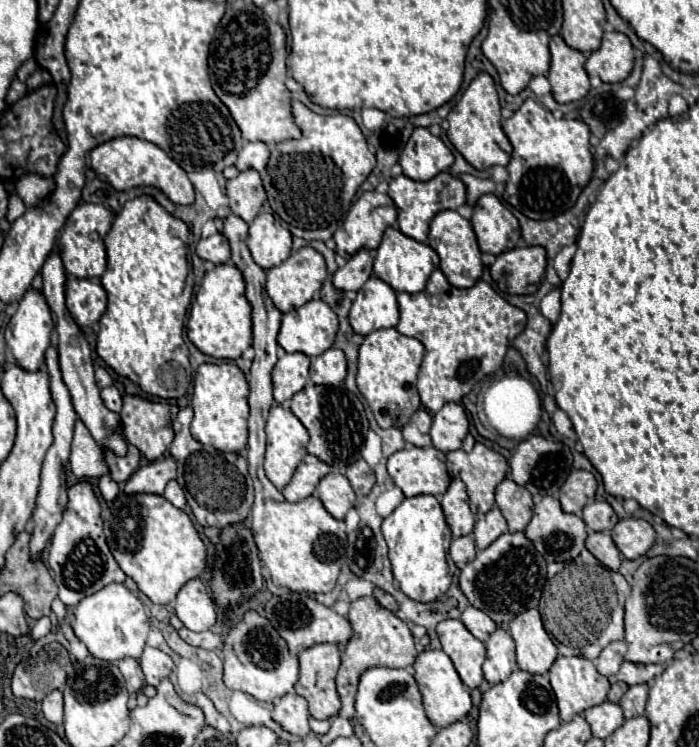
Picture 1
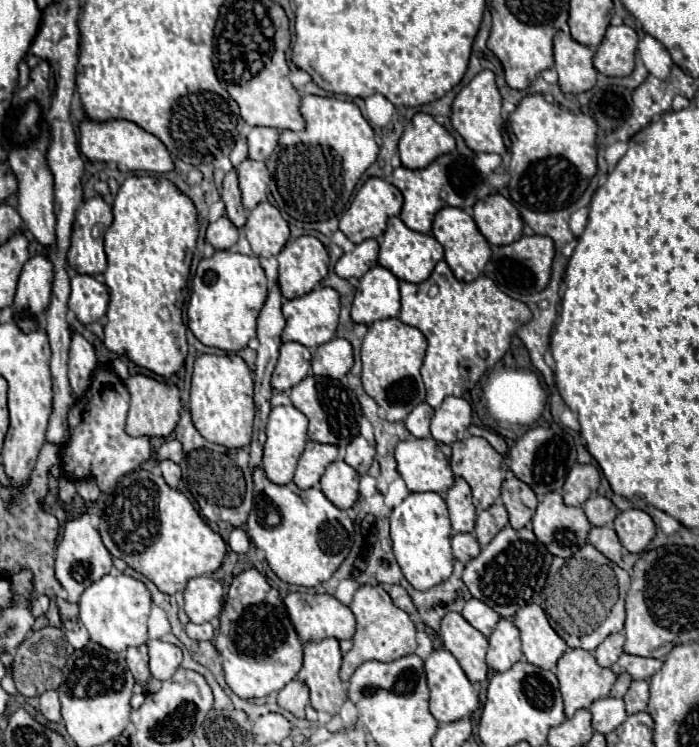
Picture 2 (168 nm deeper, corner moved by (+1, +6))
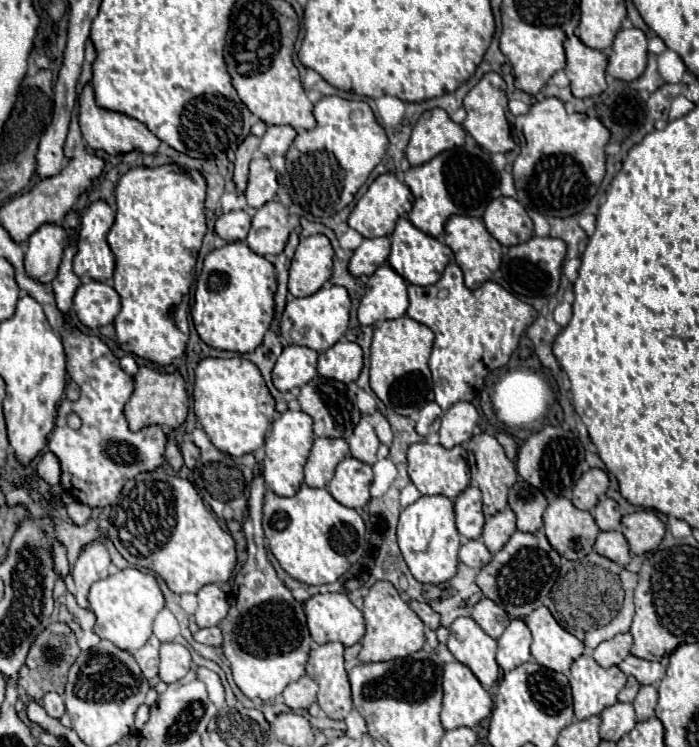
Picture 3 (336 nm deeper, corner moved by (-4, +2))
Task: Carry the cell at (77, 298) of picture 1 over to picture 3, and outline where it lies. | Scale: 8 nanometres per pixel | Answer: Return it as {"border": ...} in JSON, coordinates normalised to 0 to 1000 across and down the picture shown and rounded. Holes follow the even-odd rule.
{"border":[[[120,376],[106,395],[106,416],[117,435],[140,440],[163,430],[172,416],[172,398],[155,379]]]}

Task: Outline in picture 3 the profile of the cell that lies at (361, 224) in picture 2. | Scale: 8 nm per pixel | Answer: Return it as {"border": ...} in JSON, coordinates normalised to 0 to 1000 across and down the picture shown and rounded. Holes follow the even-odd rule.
{"border":[[[546,232],[544,237],[535,240],[535,245],[526,250],[526,256],[515,264],[509,277],[504,280],[498,301],[512,312],[518,312],[521,317],[555,317],[564,309],[567,293],[575,288],[584,288],[589,274],[592,274],[589,256],[575,242],[569,242],[567,234]]]}

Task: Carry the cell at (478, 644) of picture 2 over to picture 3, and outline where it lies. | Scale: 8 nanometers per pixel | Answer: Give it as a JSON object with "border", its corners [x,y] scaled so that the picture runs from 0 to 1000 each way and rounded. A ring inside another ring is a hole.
{"border":[[[655,826],[644,837],[638,863],[652,885],[667,890],[684,906],[692,922],[701,922],[712,912],[712,888],[707,882],[710,858],[695,850],[675,826]]]}

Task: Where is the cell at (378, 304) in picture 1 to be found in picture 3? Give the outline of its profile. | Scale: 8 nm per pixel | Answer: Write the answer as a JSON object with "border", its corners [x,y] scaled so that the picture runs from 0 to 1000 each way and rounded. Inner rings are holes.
{"border":[[[544,355],[526,373],[524,392],[512,411],[512,430],[518,435],[538,435],[544,430],[578,424],[581,414],[581,376],[558,355]]]}

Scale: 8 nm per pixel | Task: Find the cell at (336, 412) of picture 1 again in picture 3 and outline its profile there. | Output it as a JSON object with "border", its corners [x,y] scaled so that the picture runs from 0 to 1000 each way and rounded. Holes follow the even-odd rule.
{"border":[[[452,502],[435,518],[429,518],[426,539],[435,553],[449,561],[449,582],[455,585],[489,585],[498,588],[506,577],[506,569],[515,564],[515,548],[509,542],[509,529],[486,510],[466,507]]]}

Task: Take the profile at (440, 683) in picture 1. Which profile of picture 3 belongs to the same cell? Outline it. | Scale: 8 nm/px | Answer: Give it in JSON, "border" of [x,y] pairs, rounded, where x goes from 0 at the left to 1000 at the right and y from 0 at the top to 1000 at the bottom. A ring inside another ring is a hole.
{"border":[[[661,888],[635,890],[635,946],[629,965],[635,976],[678,973],[704,954],[704,936],[681,904]]]}

